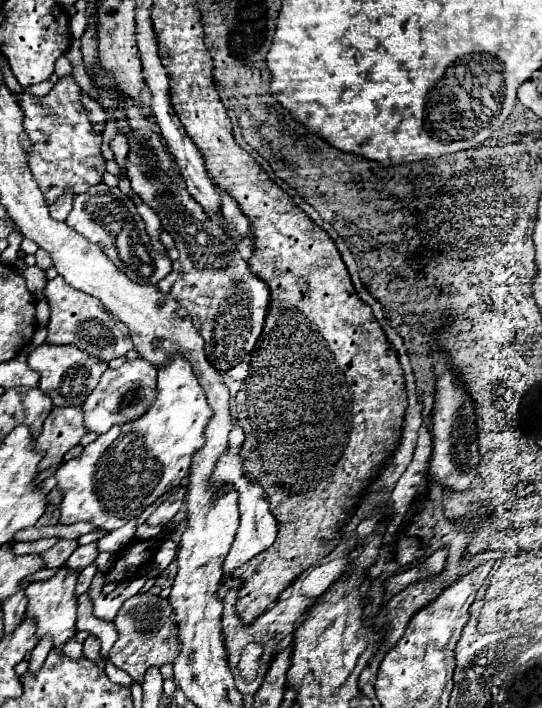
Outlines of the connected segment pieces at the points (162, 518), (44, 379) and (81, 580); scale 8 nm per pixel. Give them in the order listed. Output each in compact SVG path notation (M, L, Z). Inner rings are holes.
M180 488L180 490L178 490L176 494L172 494L164 504L158 506L158 510L146 520L146 524L148 524L148 526L166 526L166 524L174 518L174 514L180 510L180 506L182 506L182 502L184 502L184 496L186 496L186 490Z
M42 344L28 356L28 366L40 372L38 388L52 398L54 406L80 406L84 398L96 388L100 376L106 372L108 364L100 358L88 356L74 346L52 346Z
M90 564L88 568L84 568L82 572L80 572L80 576L78 576L78 584L76 584L76 594L80 596L80 594L84 594L88 588L90 588L90 582L92 582L92 578L96 576L96 566L94 564Z

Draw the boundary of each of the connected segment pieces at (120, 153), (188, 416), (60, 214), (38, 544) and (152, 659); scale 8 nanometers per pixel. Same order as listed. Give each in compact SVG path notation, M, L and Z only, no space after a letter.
M116 134L114 140L110 142L110 150L114 152L116 162L122 166L122 172L124 172L124 158L126 158L126 154L128 154L128 142L126 142L126 136Z
M174 356L158 370L158 396L152 408L134 422L112 426L88 444L78 458L64 462L54 478L62 490L60 524L92 522L116 530L142 514L158 496L178 486L188 476L192 454L204 446L204 426L212 410L206 394L192 374L190 362Z
M62 194L60 196L60 200L56 200L52 206L50 206L50 216L54 218L54 220L58 220L58 222L64 222L66 220L66 216L70 214L70 210L72 210L72 194Z
M54 538L48 540L36 540L36 542L14 542L12 552L14 554L42 554L44 550L52 548L56 544Z
M136 594L128 598L114 618L114 626L118 630L118 640L114 642L108 658L110 662L128 672L134 682L144 682L144 672L152 666L160 668L164 664L174 664L180 652L180 644L176 642L176 616L172 616L172 606L166 598L154 594Z

